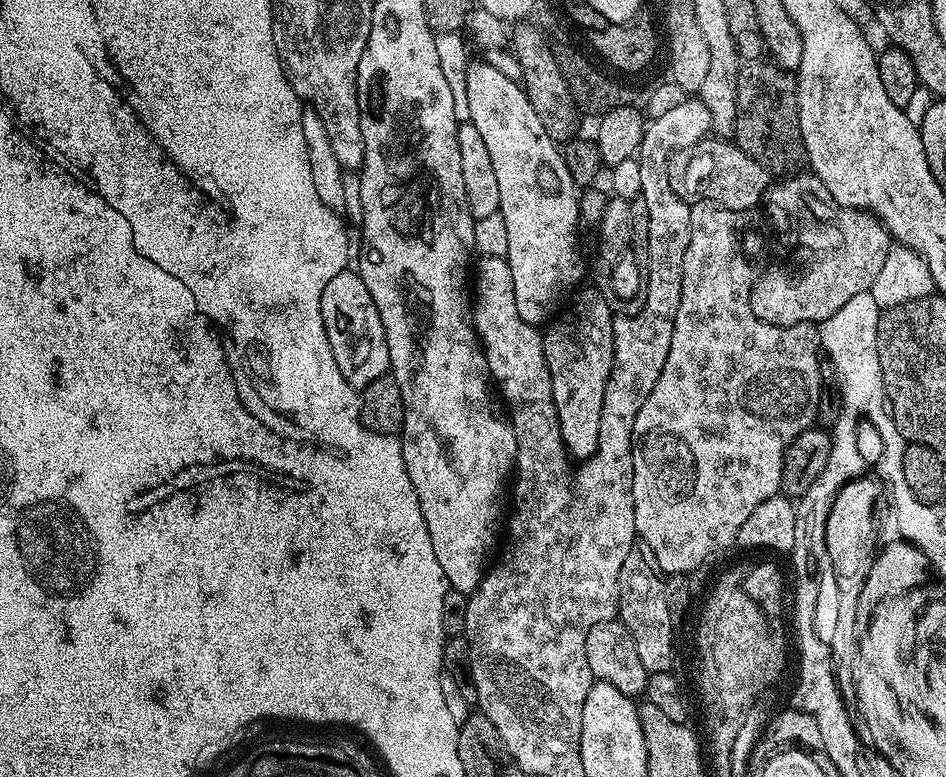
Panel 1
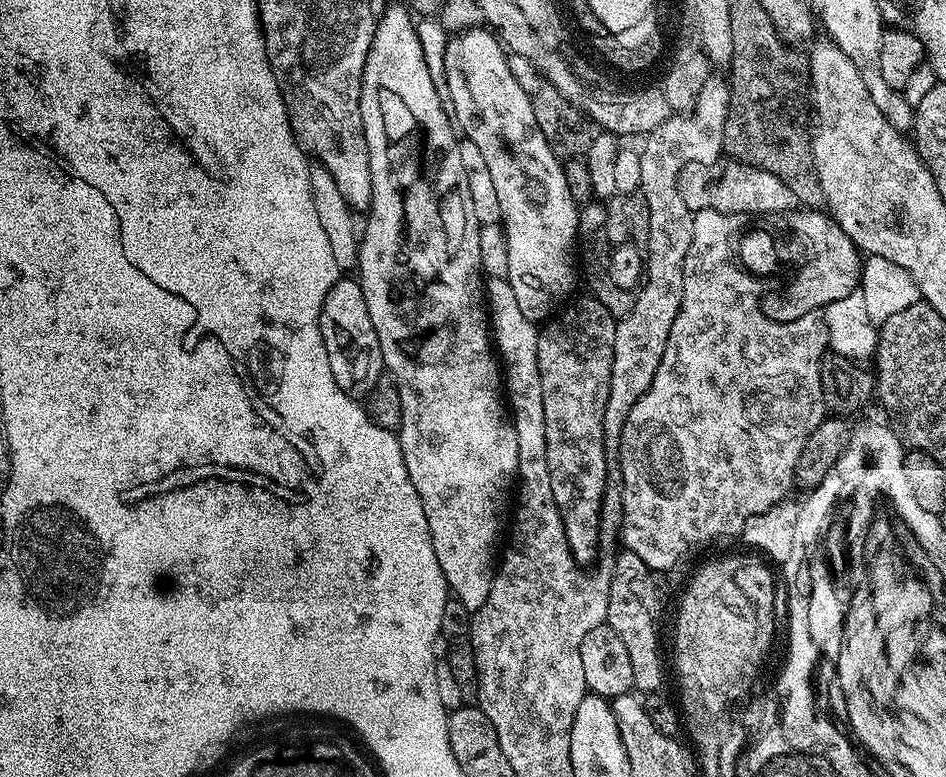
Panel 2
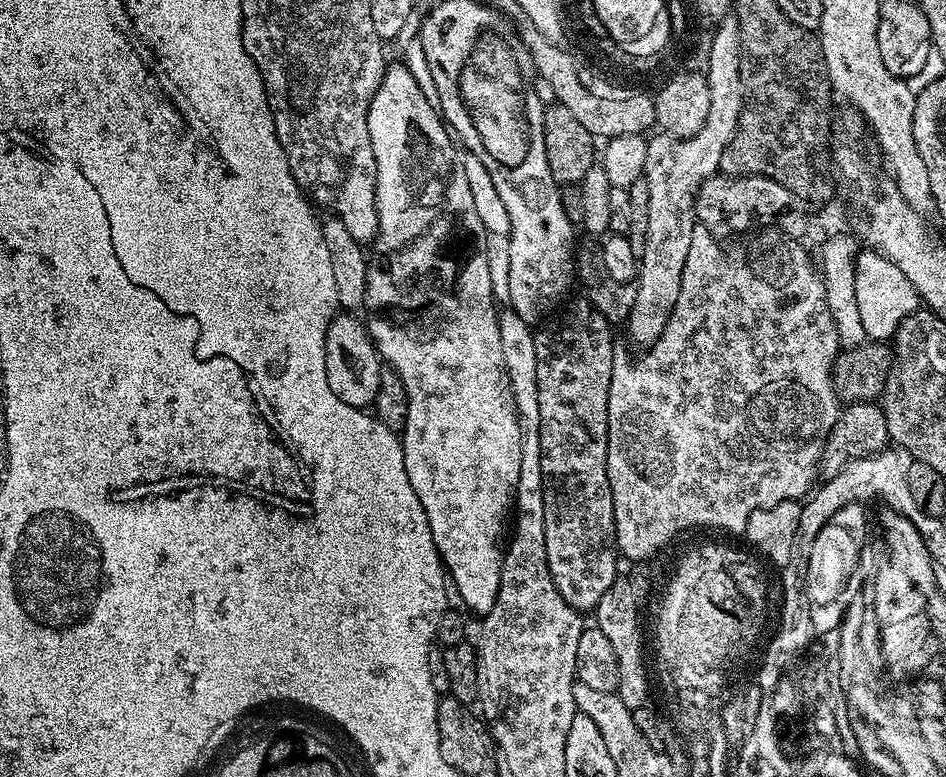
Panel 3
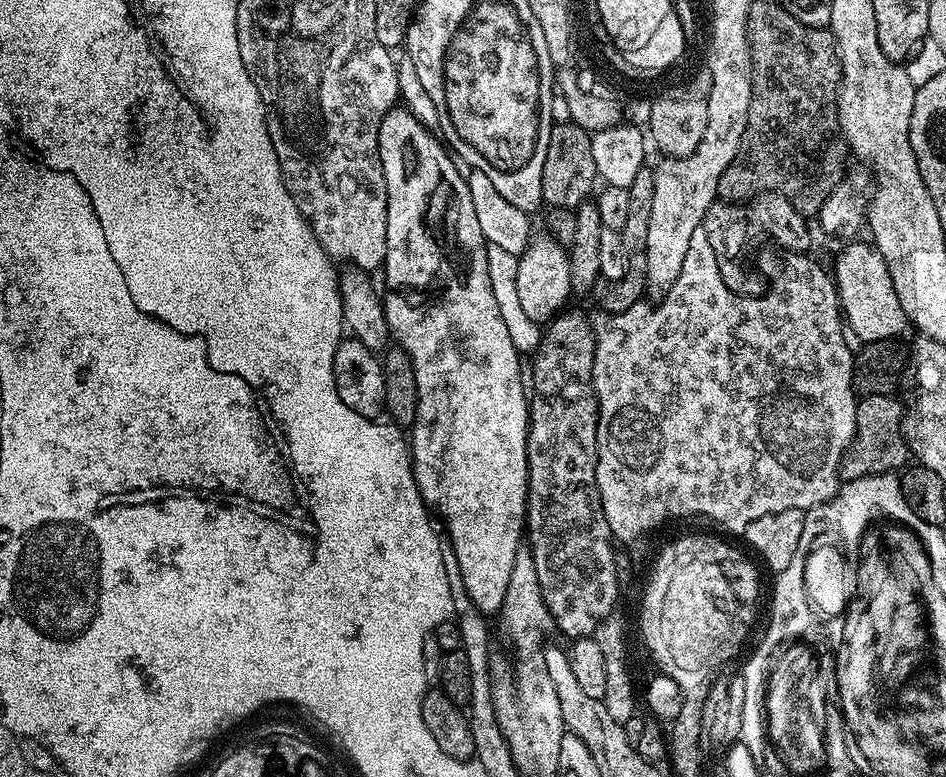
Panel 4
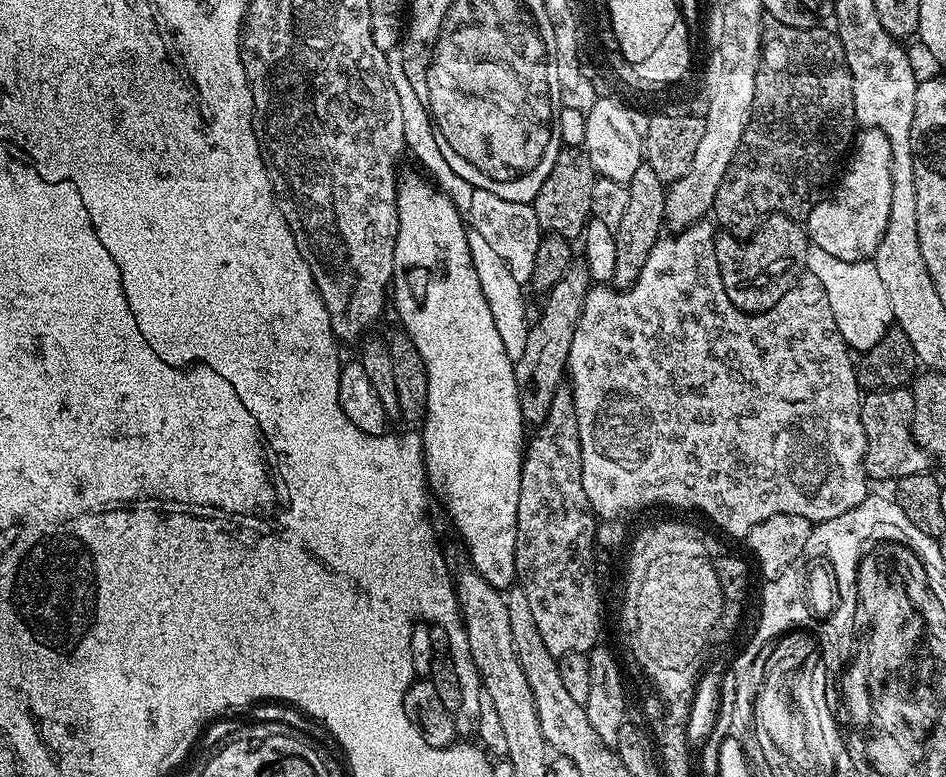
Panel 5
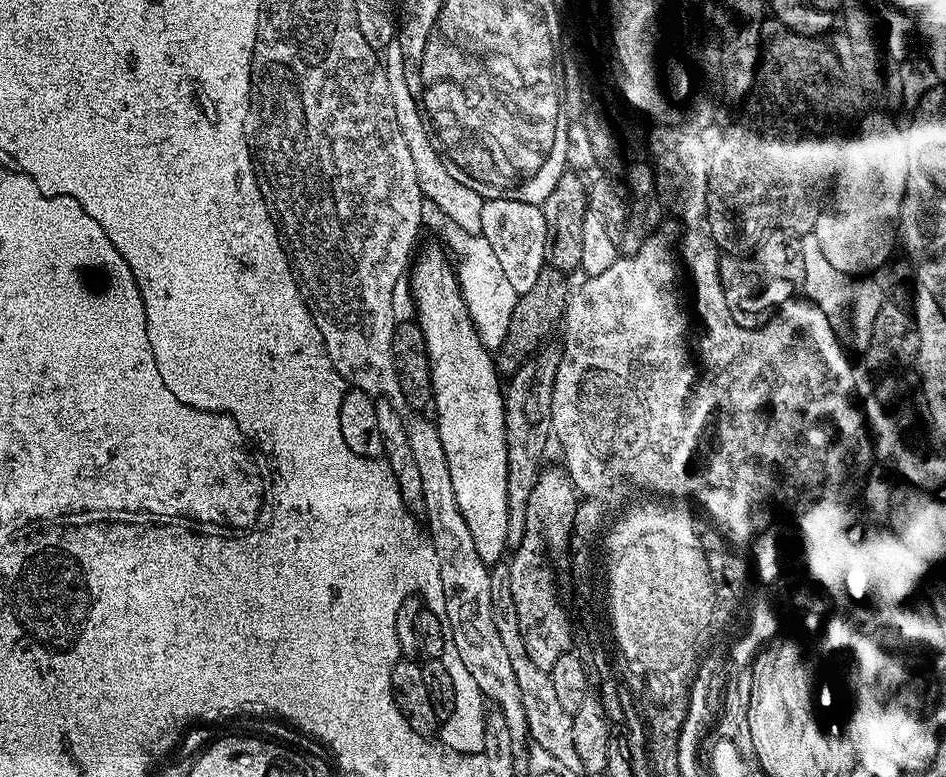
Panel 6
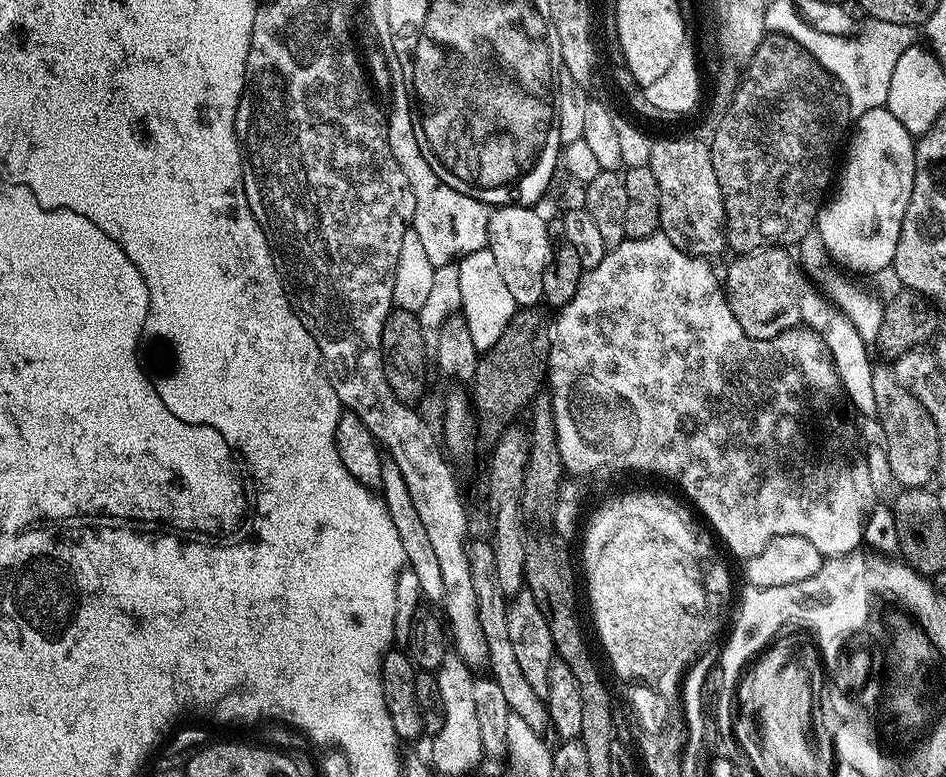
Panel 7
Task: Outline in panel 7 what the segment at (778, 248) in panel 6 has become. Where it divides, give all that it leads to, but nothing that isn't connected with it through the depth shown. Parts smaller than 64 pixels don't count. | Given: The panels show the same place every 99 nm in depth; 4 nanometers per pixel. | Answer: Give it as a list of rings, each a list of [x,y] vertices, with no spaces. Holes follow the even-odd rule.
[[[773,246],[737,255],[736,261],[728,268],[728,277],[723,277],[722,287],[724,295],[728,297],[731,313],[737,319],[738,326],[742,326],[742,330],[750,338],[769,340],[801,323],[801,298],[807,291],[808,282],[805,273],[798,267],[797,257],[788,252],[791,251],[787,247]]]

